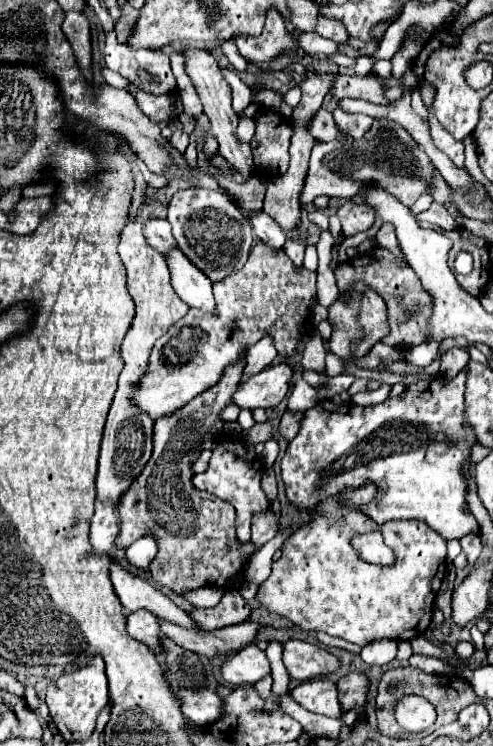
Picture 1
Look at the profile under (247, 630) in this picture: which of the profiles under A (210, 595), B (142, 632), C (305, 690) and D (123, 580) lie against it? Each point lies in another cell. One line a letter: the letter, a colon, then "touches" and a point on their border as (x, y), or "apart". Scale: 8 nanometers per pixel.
A: apart
B: touches (158, 626)
C: apart
D: touches (176, 622)

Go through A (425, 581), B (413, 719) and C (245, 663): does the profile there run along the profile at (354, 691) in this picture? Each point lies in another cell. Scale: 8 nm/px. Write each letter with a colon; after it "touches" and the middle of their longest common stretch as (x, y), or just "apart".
A: apart
B: apart
C: apart

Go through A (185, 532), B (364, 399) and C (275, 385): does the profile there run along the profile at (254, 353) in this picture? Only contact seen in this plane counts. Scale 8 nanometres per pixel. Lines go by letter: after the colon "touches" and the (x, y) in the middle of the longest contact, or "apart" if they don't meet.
A: touches (244, 366)
B: apart
C: touches (259, 370)

